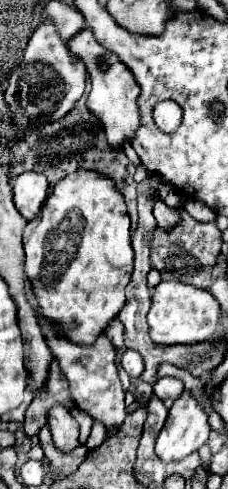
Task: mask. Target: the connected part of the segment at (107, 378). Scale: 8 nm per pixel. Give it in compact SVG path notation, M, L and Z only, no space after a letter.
M40 318L40 324L42 324L44 336L46 336L46 342L48 342L52 354L56 356L64 376L70 382L70 394L76 400L78 410L82 410L88 416L92 416L94 420L102 422L106 430L118 430L126 418L126 408L124 408L124 388L118 378L118 370L114 366L114 356L116 356L114 344L102 334L102 336L98 336L94 346L82 348L62 336L58 336L54 324L48 324L42 318Z

